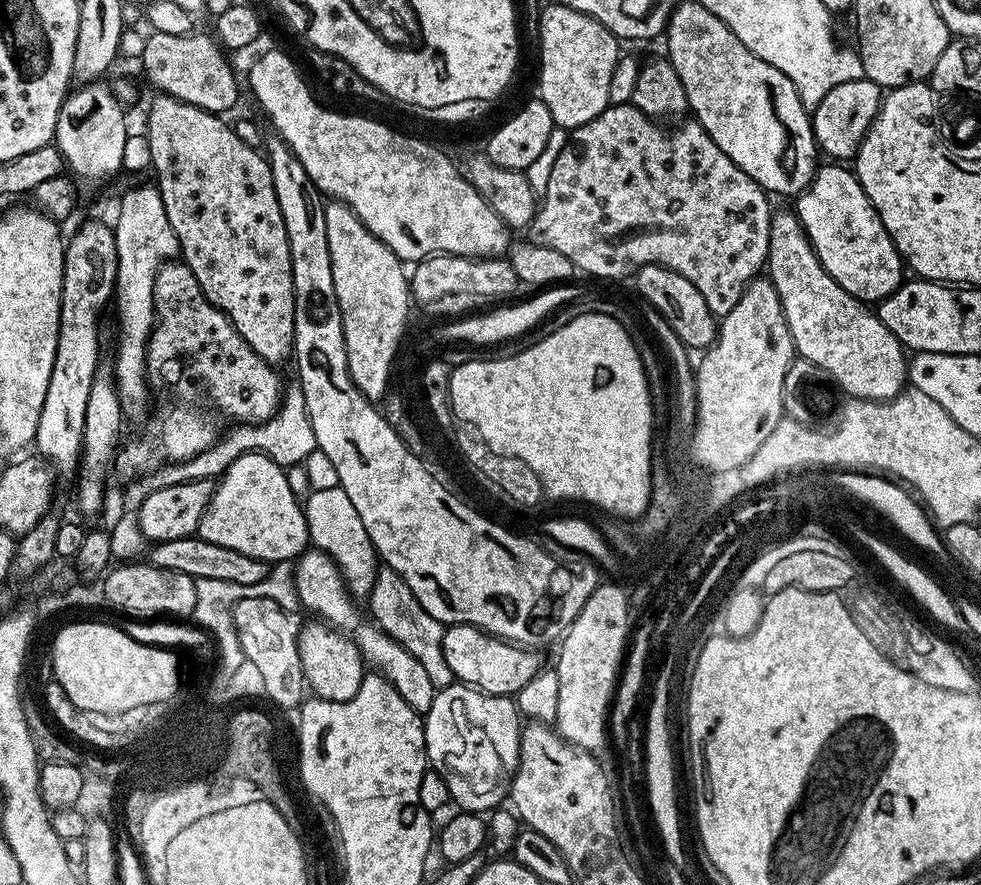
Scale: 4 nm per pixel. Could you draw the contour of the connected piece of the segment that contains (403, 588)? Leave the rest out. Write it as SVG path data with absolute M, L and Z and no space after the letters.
M384 564L377 569L375 583L366 599L366 605L370 608L373 616L371 619L376 626L383 629L388 636L394 638L408 653L418 659L438 690L448 687L455 681L453 672L446 665L445 655L442 654L445 625L423 610L422 604L414 597L410 586L392 567Z

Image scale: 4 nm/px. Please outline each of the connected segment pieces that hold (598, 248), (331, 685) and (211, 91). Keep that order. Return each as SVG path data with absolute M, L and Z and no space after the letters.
M629 102L609 104L598 118L571 129L554 160L550 180L526 235L533 244L566 254L573 269L581 268L604 280L631 277L645 264L661 264L682 274L686 282L694 282L713 316L723 318L738 306L744 287L757 279L768 263L774 208L768 205L769 193L718 150L714 138L695 118L680 123L684 122L667 132Z
M312 622L299 629L297 640L298 654L301 656L302 670L309 689L312 688L322 700L346 702L358 694L366 675L366 665L360 656L355 640L335 626L324 622Z
M152 32L144 41L144 53L138 57L139 63L144 63L144 76L156 87L157 93L173 96L207 112L225 114L240 96L236 76L228 65L225 49L211 35L196 35Z

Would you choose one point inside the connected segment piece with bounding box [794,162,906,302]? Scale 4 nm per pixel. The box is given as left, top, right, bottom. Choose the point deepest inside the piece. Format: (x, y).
(844, 229)

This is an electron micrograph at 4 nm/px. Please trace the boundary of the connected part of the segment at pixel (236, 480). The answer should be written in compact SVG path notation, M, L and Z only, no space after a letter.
M247 452L237 458L219 477L213 487L210 502L200 516L198 534L206 542L215 542L218 546L227 546L230 550L238 550L238 554L246 554L255 560L295 561L309 547L307 522L301 501L290 488L287 471L261 452Z

